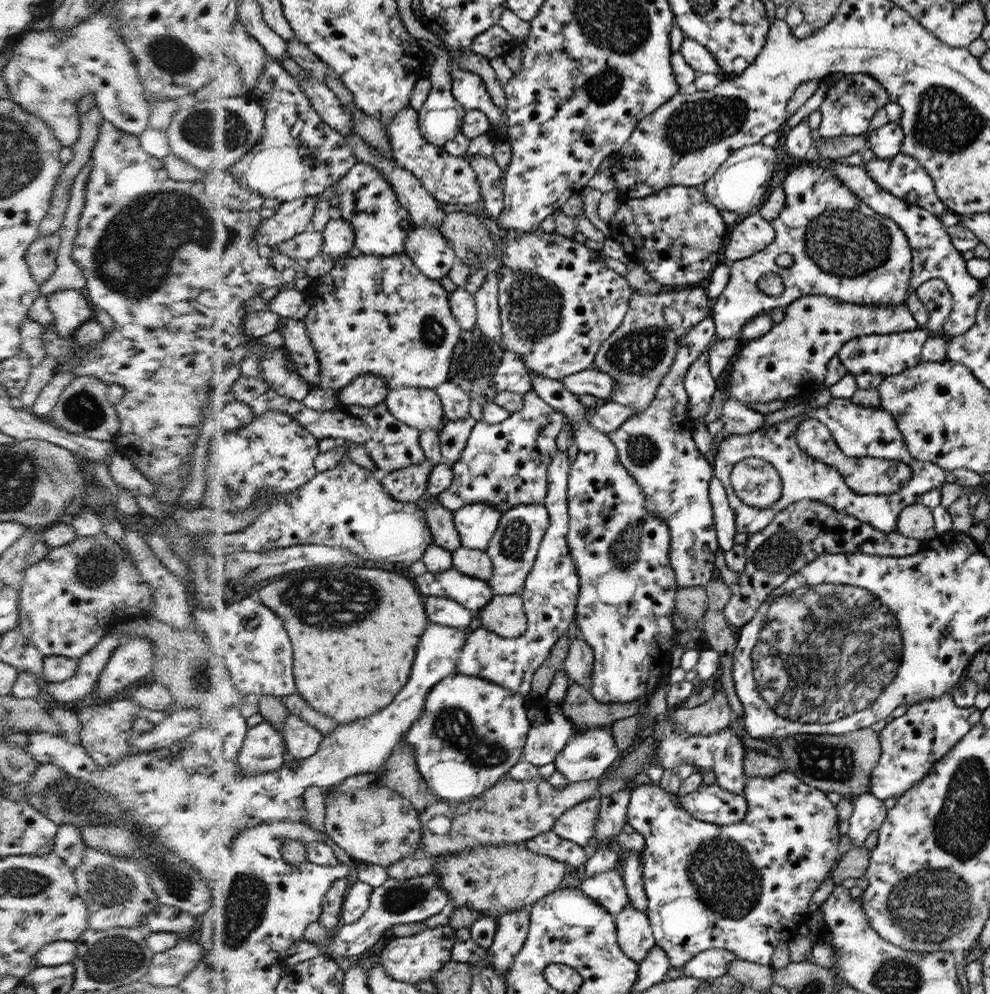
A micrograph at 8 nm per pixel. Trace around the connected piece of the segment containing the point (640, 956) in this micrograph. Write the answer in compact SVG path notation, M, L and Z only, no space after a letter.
M628 904L616 917L618 930L617 941L634 962L640 964L656 947L653 927L649 922L649 915L644 910L636 910Z

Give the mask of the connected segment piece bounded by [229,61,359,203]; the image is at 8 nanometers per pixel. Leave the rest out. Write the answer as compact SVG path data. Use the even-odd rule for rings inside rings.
M271 61L266 66L262 82L252 97L268 111L266 138L262 140L260 146L256 146L256 149L229 168L246 188L263 194L266 199L278 199L283 203L305 197L317 197L322 192L326 192L330 186L337 186L339 181L359 163L358 155L346 142L346 137L334 129L320 111L314 108L313 102L310 102L308 94L302 90L298 80L280 62Z

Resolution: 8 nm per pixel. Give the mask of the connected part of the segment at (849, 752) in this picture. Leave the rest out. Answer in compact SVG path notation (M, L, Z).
M870 727L846 734L795 734L762 741L781 748L785 770L797 775L802 782L827 793L838 792L843 797L856 797L869 790L869 776L881 755L879 732Z

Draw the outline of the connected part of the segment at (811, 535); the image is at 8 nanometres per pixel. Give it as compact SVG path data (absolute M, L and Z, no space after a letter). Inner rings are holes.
M816 500L795 502L778 513L764 530L748 536L747 562L738 583L730 586L731 597L724 608L726 621L733 629L750 623L770 594L804 566L816 561L816 556L848 552L902 558L917 554L921 546L922 542L916 538L906 538L897 531L886 534L825 503Z

